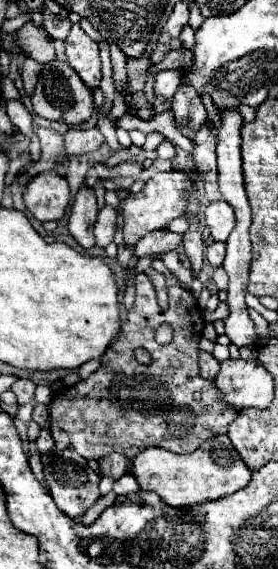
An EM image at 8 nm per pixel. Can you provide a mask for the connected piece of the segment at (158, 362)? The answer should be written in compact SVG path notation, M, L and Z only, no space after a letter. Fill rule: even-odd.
M153 261L151 267L165 275L167 279L167 293L169 293L169 309L167 313L157 305L155 287L149 281L145 273L139 273L135 277L135 305L129 309L127 321L123 323L121 339L117 339L107 353L101 357L101 367L85 381L77 383L75 387L63 389L59 395L51 401L51 435L55 439L55 449L61 451L61 447L73 447L79 455L83 455L87 461L101 459L109 453L123 453L127 459L127 469L131 471L135 455L139 455L147 447L163 447L173 453L191 453L201 443L215 435L225 435L229 423L237 417L237 409L231 407L221 391L215 387L213 381L205 381L199 377L197 367L197 355L199 355L199 335L203 329L203 317L197 307L197 301L191 297L189 291L185 291L177 279L171 275L171 271L163 265L163 261ZM159 325L171 325L173 329L173 341L169 345L159 345L155 341L155 329ZM137 347L145 347L151 355L151 365L139 365L133 357L133 351ZM195 391L201 393L201 399L195 399Z

